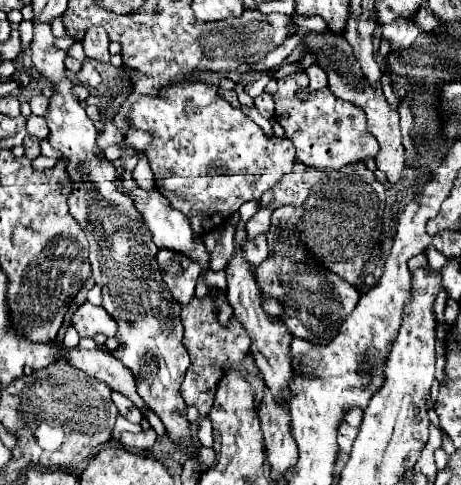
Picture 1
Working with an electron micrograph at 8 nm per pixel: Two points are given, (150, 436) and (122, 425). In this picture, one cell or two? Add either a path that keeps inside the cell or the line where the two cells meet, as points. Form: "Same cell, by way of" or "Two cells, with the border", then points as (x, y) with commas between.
Two cells, with the border (118, 440), (122, 432), (131, 432), (134, 434), (139, 434), (140, 432), (143, 432)

